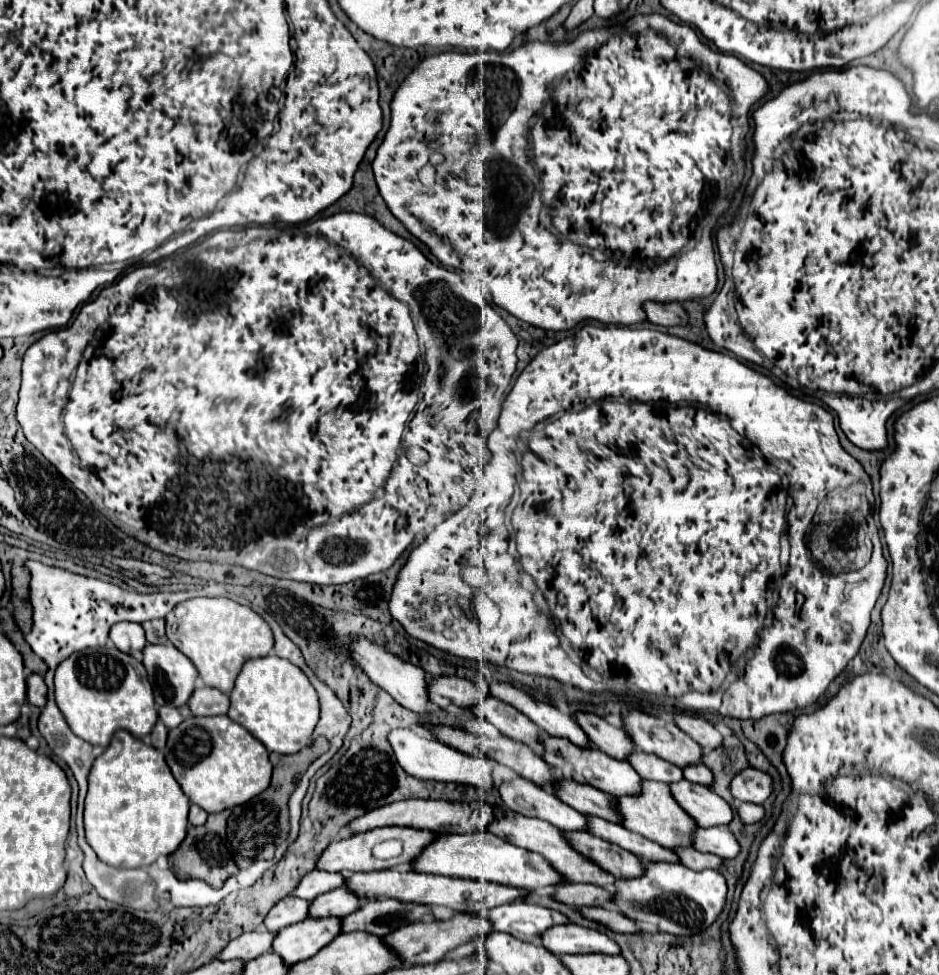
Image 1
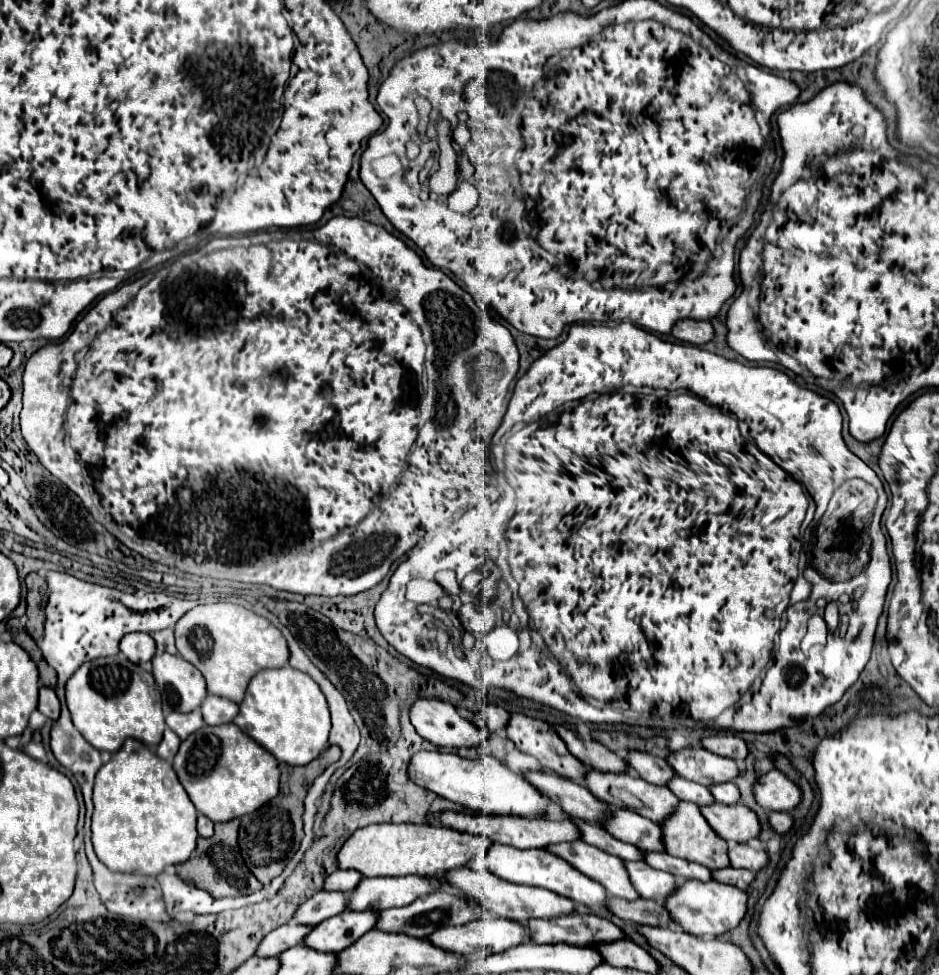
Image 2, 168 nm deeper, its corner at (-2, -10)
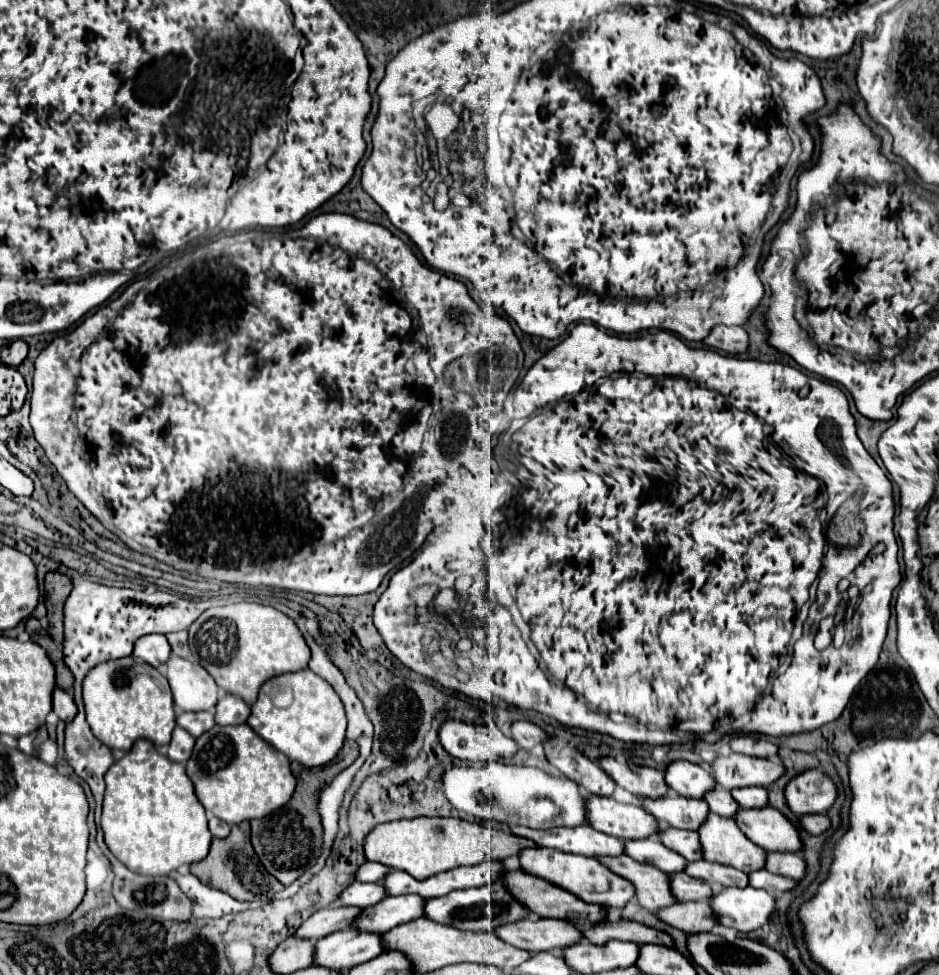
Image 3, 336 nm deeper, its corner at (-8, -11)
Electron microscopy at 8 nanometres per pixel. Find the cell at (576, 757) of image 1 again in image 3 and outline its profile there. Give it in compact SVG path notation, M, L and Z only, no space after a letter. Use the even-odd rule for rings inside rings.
M676 793L670 795L670 799L658 799L658 801L644 799L644 807L646 811L652 811L654 817L664 827L670 825L676 829L690 829L690 831L698 831L710 813L706 801L686 799Z

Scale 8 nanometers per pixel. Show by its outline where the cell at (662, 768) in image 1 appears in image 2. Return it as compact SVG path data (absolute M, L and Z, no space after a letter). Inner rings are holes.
M674 776L666 788L678 796L680 800L688 800L688 802L696 802L698 806L704 806L704 804L712 804L714 798L712 794L708 792L708 788L696 784L696 782L688 782L686 778L680 778L680 776Z

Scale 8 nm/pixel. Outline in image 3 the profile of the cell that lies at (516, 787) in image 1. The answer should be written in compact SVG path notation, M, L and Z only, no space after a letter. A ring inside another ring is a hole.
M636 839L634 843L626 843L626 855L636 859L638 863L654 865L666 873L682 873L688 865L688 861L682 855L668 849L658 839Z

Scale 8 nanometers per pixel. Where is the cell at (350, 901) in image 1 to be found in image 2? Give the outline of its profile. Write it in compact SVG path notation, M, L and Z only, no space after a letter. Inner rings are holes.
M424 876L404 878L362 878L356 890L348 896L348 910L372 910L380 912L394 906L406 906L418 896L440 890L432 886Z

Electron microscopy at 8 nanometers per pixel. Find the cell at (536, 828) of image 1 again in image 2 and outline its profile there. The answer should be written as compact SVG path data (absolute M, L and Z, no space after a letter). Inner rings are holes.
M582 840L552 844L552 846L546 846L546 850L552 854L558 854L562 860L570 862L584 876L600 882L608 894L626 898L626 900L638 898L634 886L628 882L628 874L622 866L620 858L616 858L596 846L590 846Z

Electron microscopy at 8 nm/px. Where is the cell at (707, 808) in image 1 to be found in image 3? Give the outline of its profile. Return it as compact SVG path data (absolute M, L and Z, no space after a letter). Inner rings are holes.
M776 807L742 809L736 815L738 825L748 839L766 847L766 851L802 851L802 839L798 827Z

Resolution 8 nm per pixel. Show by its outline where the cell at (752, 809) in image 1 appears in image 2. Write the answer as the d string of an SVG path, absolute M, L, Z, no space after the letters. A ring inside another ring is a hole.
M768 812L768 824L774 828L774 832L788 832L792 828L792 818L786 812Z

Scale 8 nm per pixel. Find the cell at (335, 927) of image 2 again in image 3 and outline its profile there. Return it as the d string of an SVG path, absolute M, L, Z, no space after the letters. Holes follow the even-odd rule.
M414 893L390 895L390 897L382 899L382 903L376 903L374 907L366 907L358 915L354 927L364 929L364 931L386 933L386 931L394 929L396 925L422 917L424 905L426 905L426 899L420 895L414 895Z

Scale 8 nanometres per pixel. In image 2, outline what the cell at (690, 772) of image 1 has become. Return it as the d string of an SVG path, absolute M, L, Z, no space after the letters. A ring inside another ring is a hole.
M726 782L726 784L714 784L708 788L710 794L714 796L716 802L720 804L736 804L740 800L740 792L738 788L732 784L732 782Z

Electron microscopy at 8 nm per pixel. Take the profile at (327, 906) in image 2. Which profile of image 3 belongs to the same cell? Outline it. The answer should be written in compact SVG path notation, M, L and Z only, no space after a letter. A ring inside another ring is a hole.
M354 881L346 891L342 891L340 899L344 905L356 905L356 907L370 907L386 897L386 887L380 883L360 883Z

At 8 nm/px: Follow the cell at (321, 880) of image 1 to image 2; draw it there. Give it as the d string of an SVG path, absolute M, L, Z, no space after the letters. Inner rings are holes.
M338 870L330 874L324 882L326 892L352 892L360 882L360 874L354 870Z

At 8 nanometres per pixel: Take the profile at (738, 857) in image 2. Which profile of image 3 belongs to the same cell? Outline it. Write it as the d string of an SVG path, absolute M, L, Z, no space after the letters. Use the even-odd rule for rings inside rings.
M770 853L770 859L766 861L766 869L776 875L792 877L796 881L806 877L806 861L798 853Z

